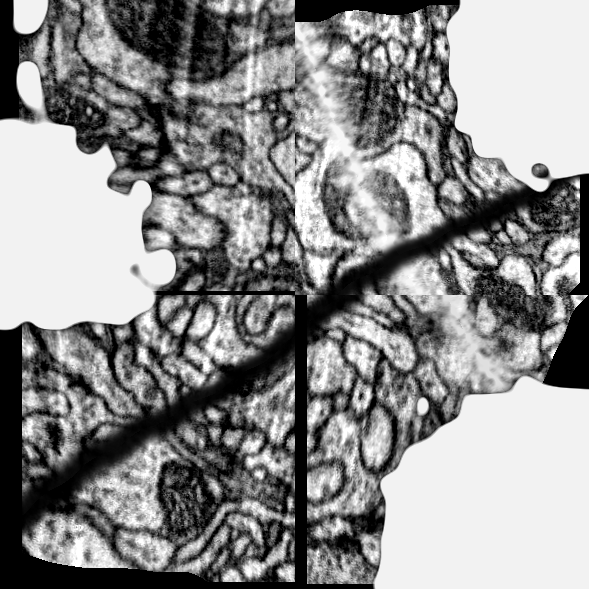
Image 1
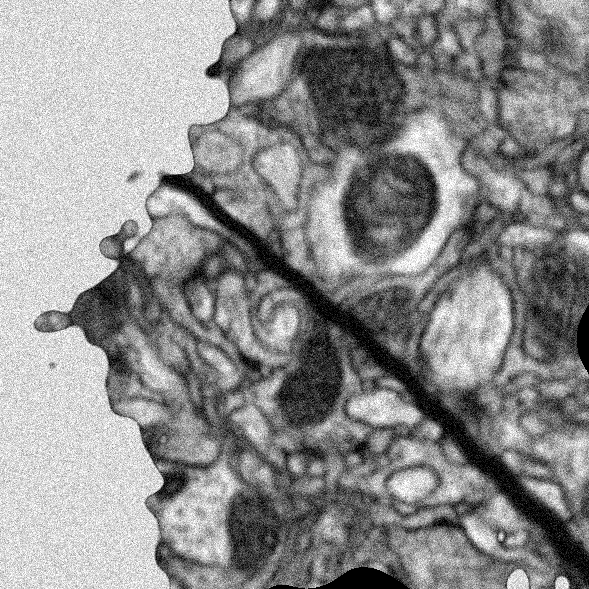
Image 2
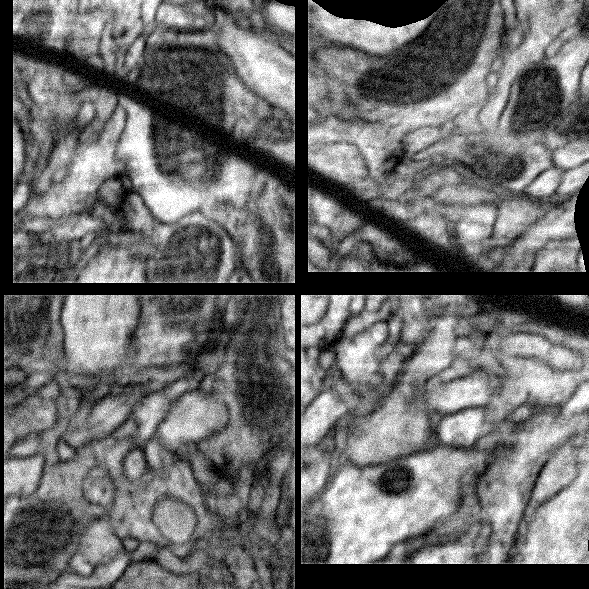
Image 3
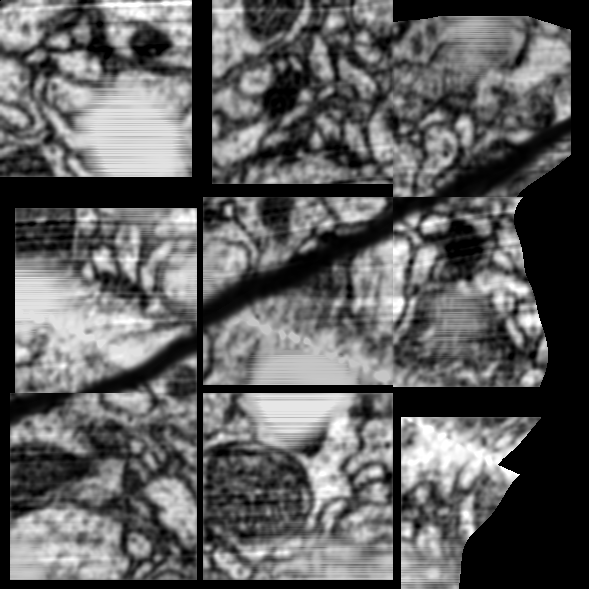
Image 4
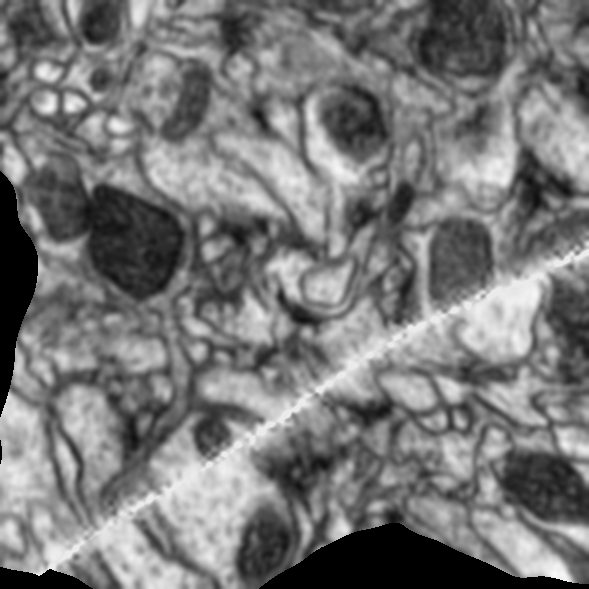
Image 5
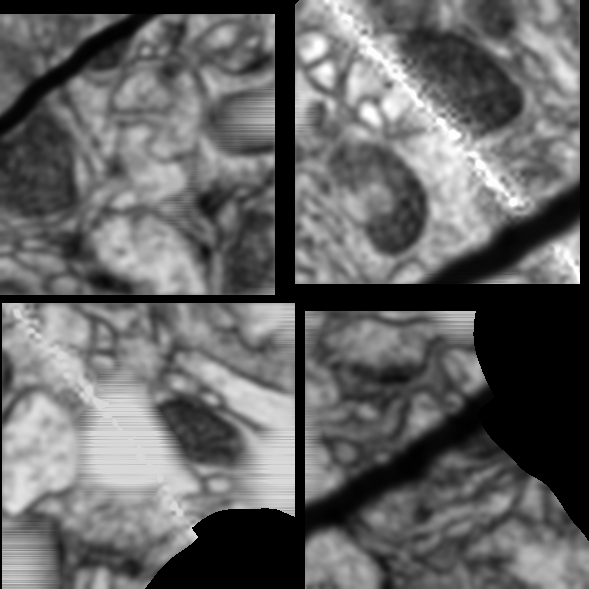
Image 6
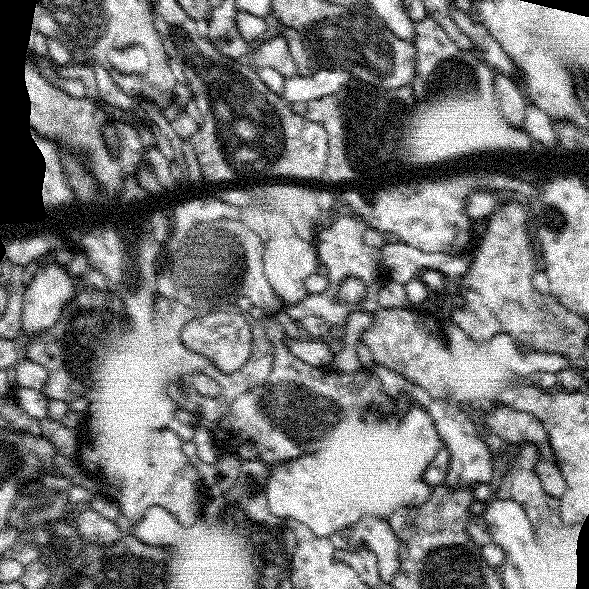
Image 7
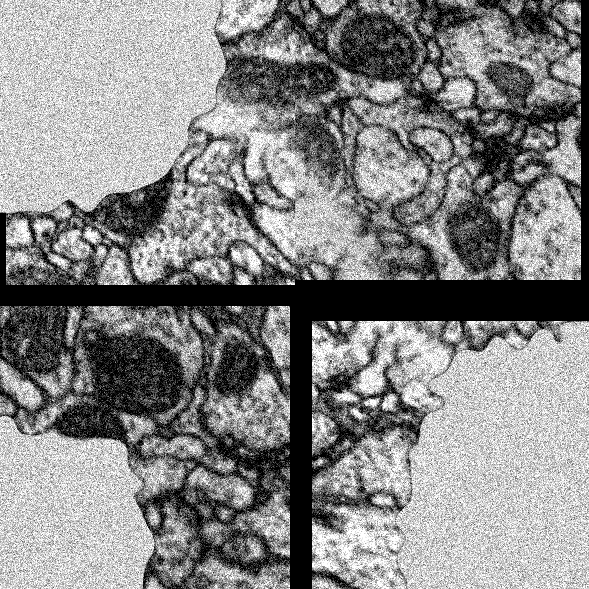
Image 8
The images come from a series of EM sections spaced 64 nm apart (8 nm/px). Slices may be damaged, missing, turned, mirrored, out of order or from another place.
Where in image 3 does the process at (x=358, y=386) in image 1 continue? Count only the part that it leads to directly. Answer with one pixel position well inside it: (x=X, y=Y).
(x=157, y=458)

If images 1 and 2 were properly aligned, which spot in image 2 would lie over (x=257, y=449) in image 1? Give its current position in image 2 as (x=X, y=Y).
(x=323, y=470)

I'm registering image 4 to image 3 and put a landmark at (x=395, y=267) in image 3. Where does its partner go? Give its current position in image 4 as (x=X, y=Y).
(x=128, y=279)

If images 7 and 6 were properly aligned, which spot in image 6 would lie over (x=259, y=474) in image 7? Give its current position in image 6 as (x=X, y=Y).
(x=260, y=205)

